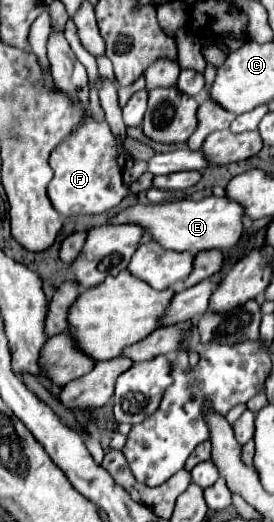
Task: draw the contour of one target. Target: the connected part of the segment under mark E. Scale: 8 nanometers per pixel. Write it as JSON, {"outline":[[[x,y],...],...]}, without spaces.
{"outline":[[[207,197],[203,201],[173,201],[163,205],[135,205],[119,213],[111,223],[137,223],[153,235],[165,249],[175,251],[207,251],[231,249],[245,231],[245,209],[229,197]]]}

